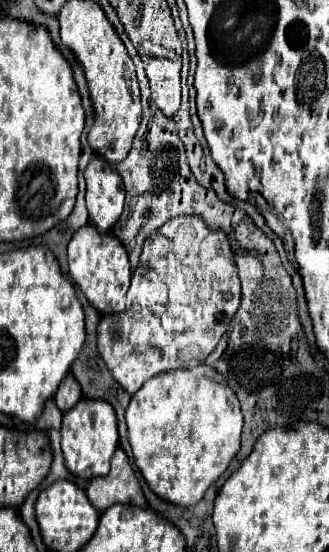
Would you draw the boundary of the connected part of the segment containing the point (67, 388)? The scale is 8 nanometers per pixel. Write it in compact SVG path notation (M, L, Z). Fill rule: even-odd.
M71 373L61 381L59 389L57 389L57 395L55 395L55 403L61 411L67 411L71 409L77 401L81 399L81 389L79 389L79 383L75 381L75 377L71 377Z

